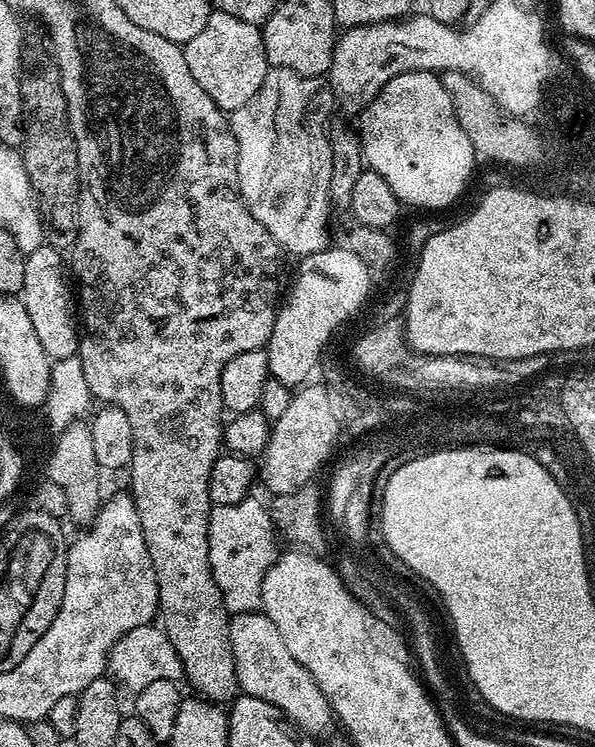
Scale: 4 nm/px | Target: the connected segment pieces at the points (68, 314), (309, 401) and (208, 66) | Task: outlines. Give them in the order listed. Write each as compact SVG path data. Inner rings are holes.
M47 242L33 247L24 258L26 282L19 294L26 306L26 314L30 314L34 331L38 333L38 342L42 342L42 350L46 350L51 361L77 355L82 335L78 327L78 312L74 307L74 288L66 271L65 257L63 260L60 256L63 256L61 249L53 248Z
M303 387L293 395L290 406L272 424L272 433L262 453L264 468L259 469L258 476L266 487L276 496L285 496L294 490L305 487L308 480L316 471L325 467L323 458L328 452L329 444L336 432L334 421L331 419L328 409L327 396L320 388L311 388L311 391Z
M209 11L206 26L202 26L199 34L194 34L188 43L183 45L186 66L190 66L190 74L216 105L225 114L237 112L243 104L250 102L254 94L258 94L258 86L266 78L269 70L264 34L257 25L242 22L242 18L234 18L234 14Z

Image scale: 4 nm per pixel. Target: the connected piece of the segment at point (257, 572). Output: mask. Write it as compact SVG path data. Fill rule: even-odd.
M249 498L230 506L215 505L210 514L210 566L229 613L254 612L261 607L262 582L276 561L278 533L267 503Z

